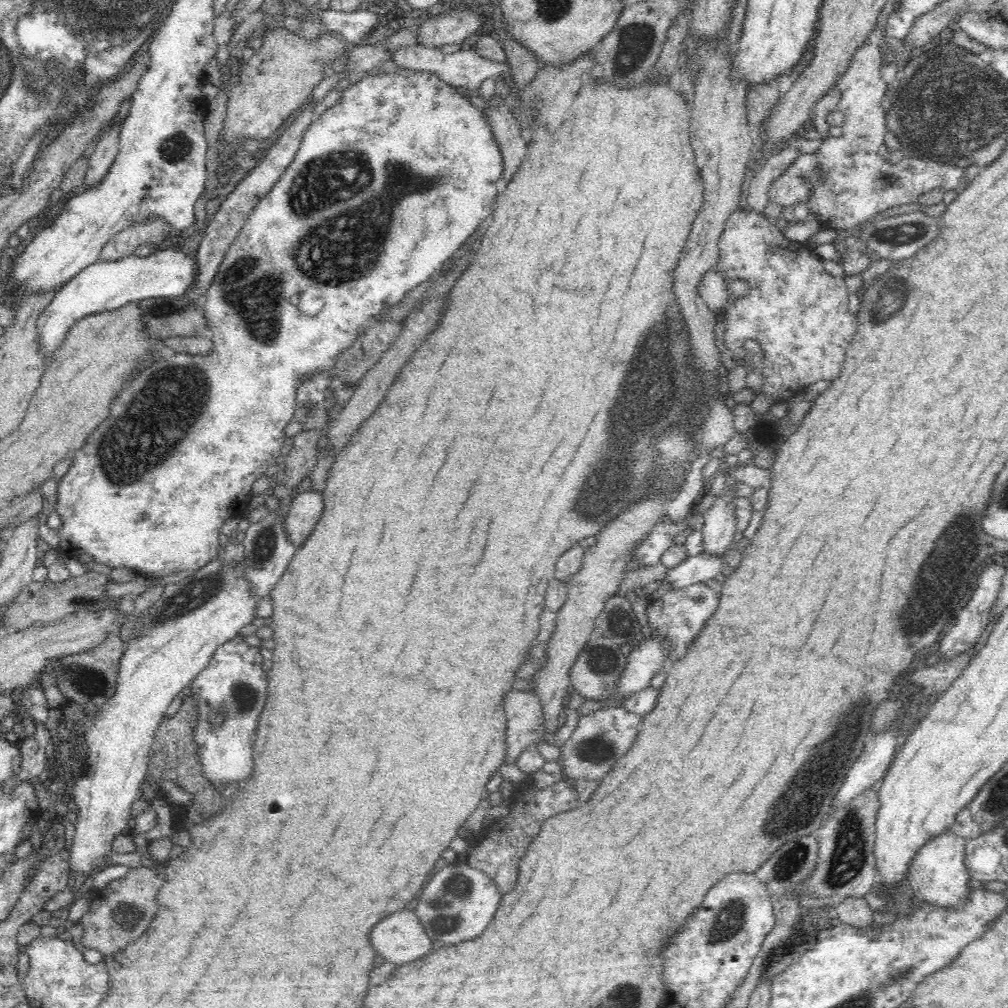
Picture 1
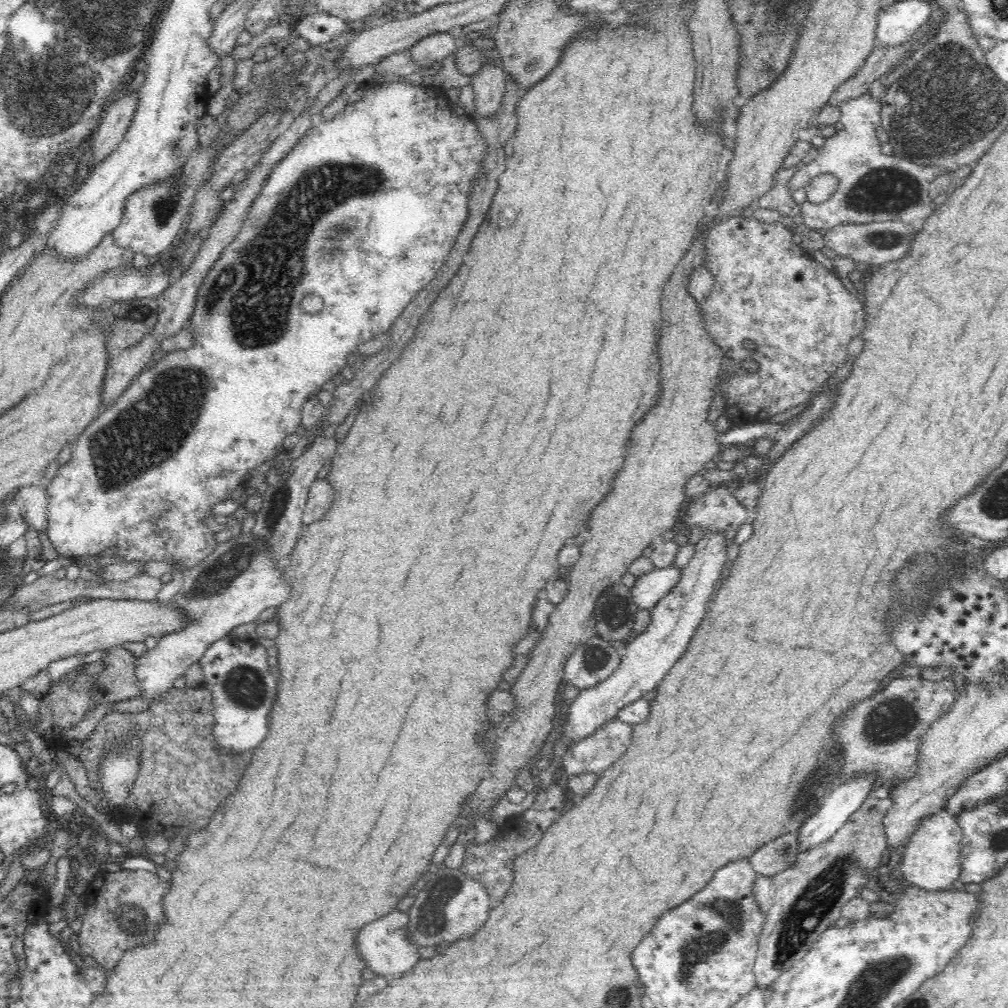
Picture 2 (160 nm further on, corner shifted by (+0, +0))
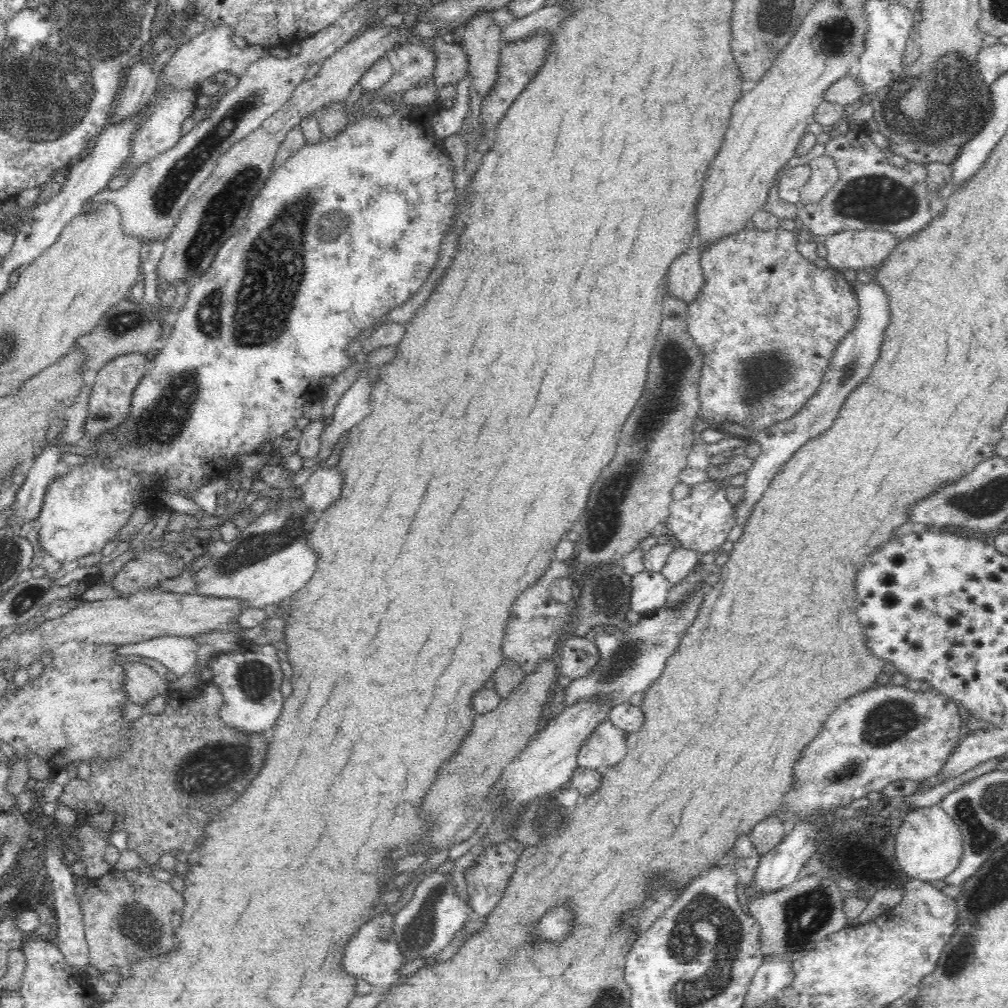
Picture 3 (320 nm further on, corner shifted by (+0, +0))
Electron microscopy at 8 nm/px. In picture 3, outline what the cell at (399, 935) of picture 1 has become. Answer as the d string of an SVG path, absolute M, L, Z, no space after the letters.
M385 909L382 910L384 916L376 916L372 922L364 924L348 942L344 958L342 958L342 966L346 968L346 972L354 974L358 980L366 980L372 988L379 988L394 985L398 980L398 969L404 962L400 945L396 943L393 934L393 924L395 921L394 914L390 914Z

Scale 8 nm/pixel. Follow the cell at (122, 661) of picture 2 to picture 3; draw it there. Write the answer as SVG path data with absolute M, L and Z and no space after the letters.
M124 661L124 689L128 700L144 706L158 694L169 689L169 682L163 679L152 667L144 662Z

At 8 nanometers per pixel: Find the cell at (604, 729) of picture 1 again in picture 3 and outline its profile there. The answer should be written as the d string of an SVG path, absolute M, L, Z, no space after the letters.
M609 719L603 720L581 746L577 766L597 770L613 767L626 756L627 736Z

